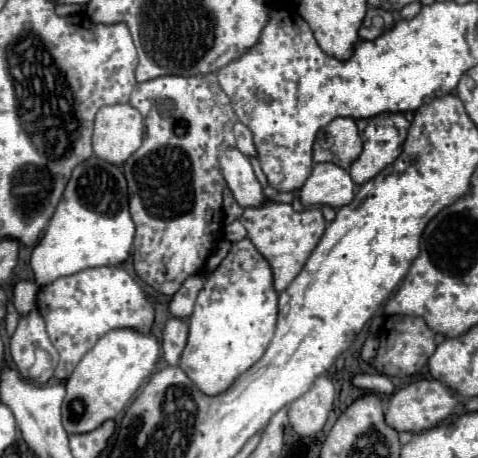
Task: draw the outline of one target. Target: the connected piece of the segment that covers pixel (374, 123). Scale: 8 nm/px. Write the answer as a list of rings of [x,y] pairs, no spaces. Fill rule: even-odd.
[[[379,114],[379,116],[373,116],[373,118],[357,120],[357,128],[359,128],[359,134],[363,138],[363,152],[351,164],[349,174],[351,174],[353,182],[357,186],[361,186],[367,180],[371,180],[373,176],[377,176],[385,166],[393,164],[393,160],[401,154],[401,148],[403,148],[407,130],[409,130],[409,122],[403,114]]]

